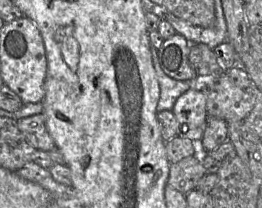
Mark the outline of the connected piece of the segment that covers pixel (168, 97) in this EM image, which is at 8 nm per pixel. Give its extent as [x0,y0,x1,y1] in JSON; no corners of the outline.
[151,45,206,112]

